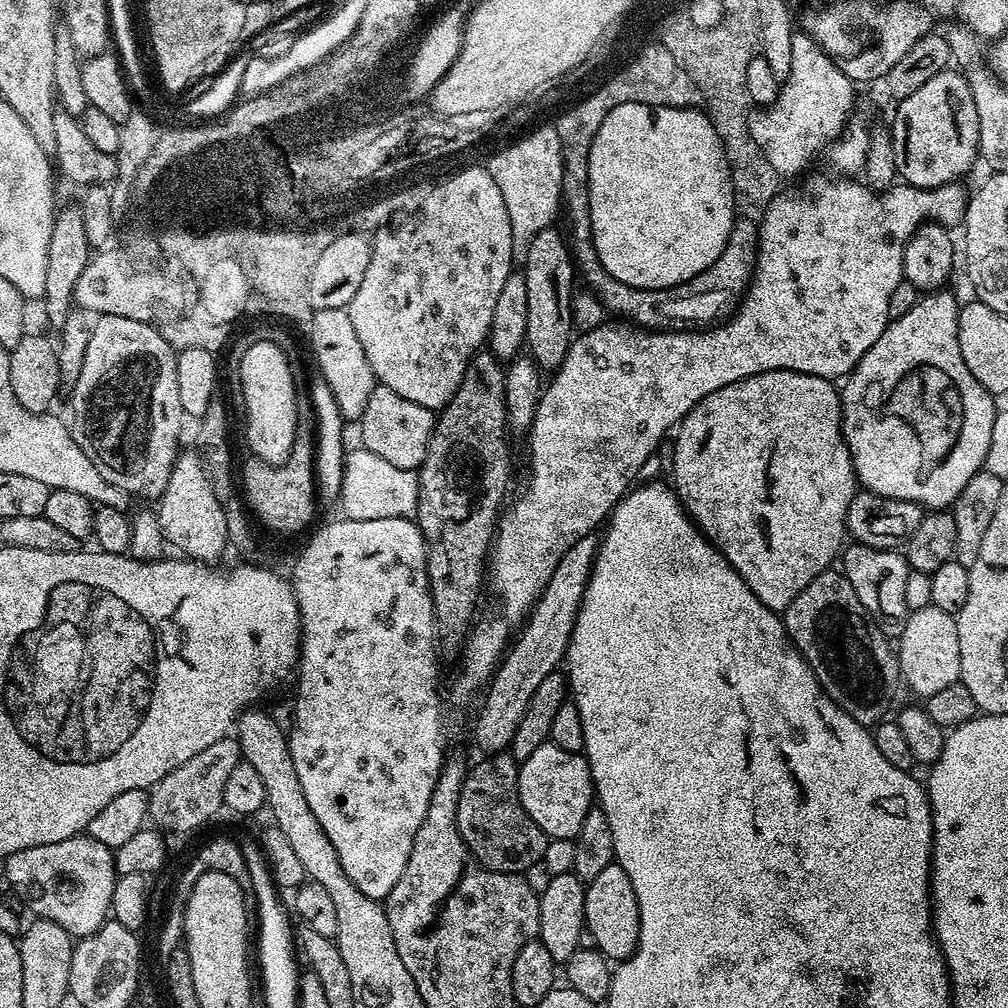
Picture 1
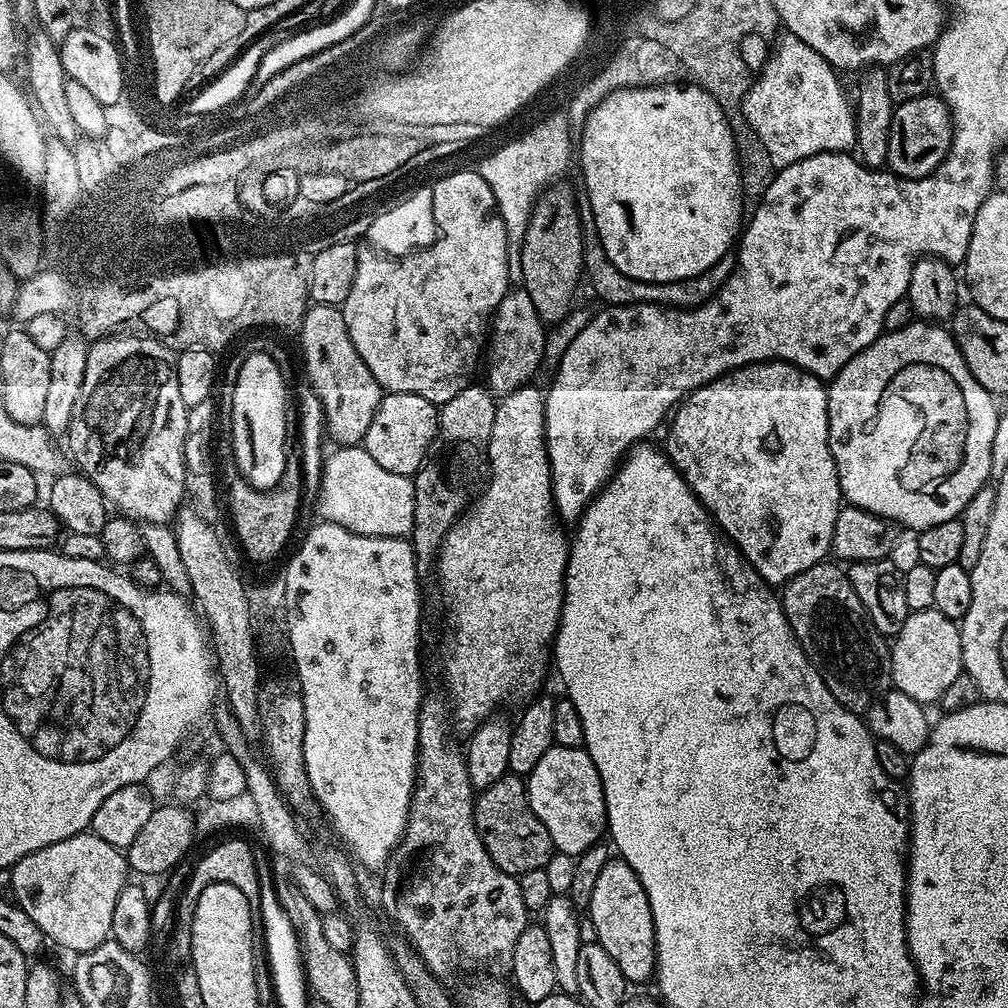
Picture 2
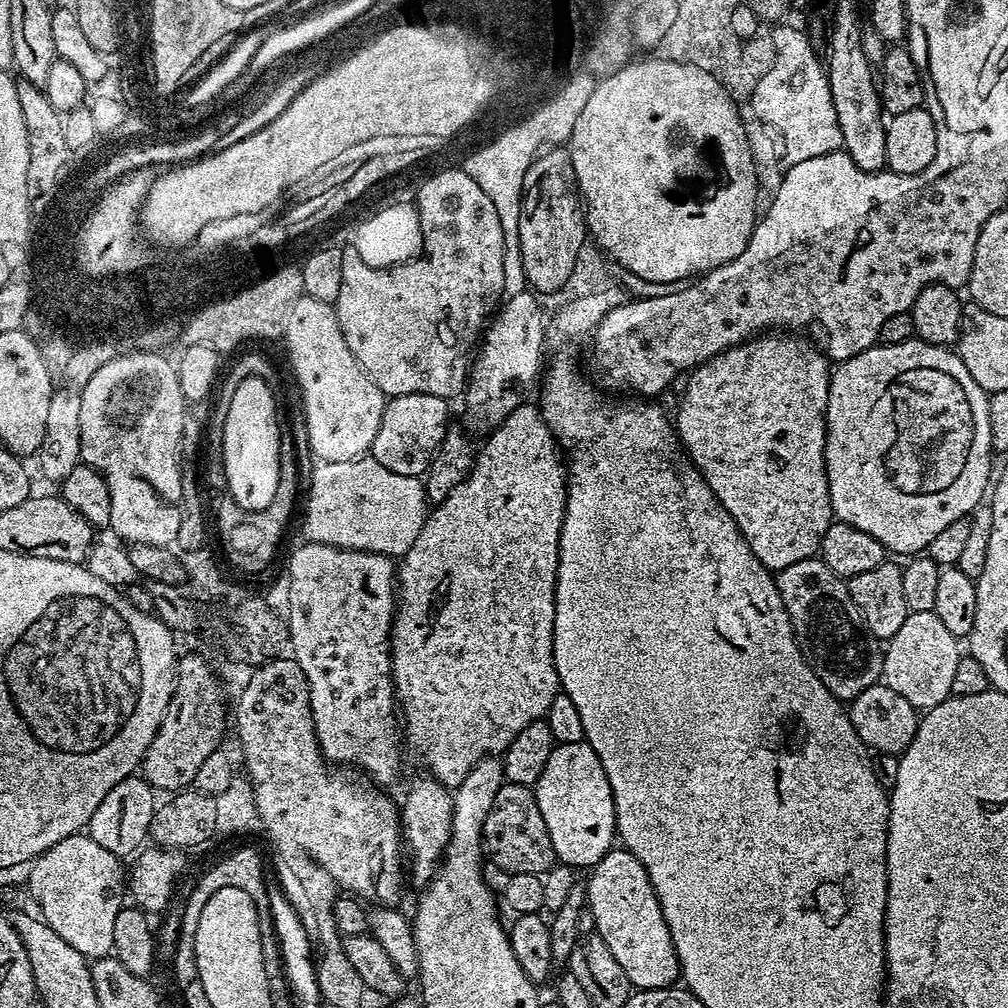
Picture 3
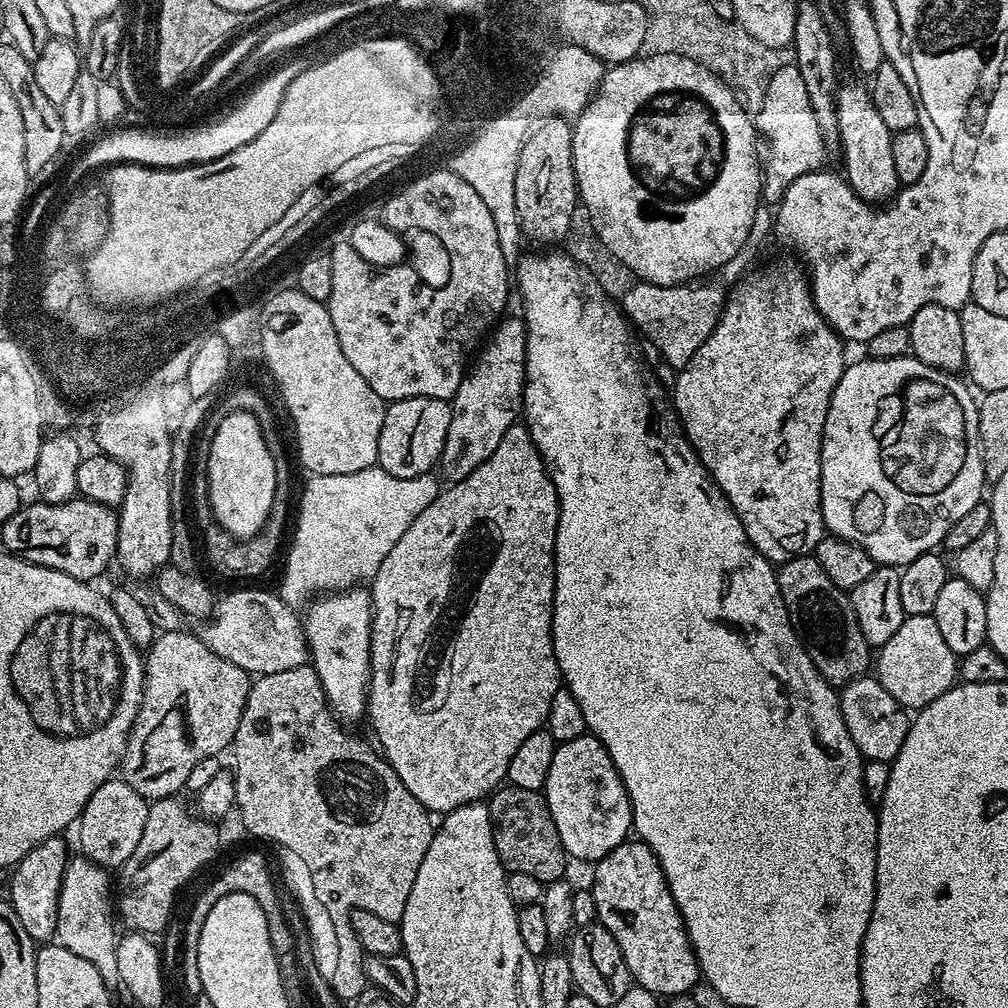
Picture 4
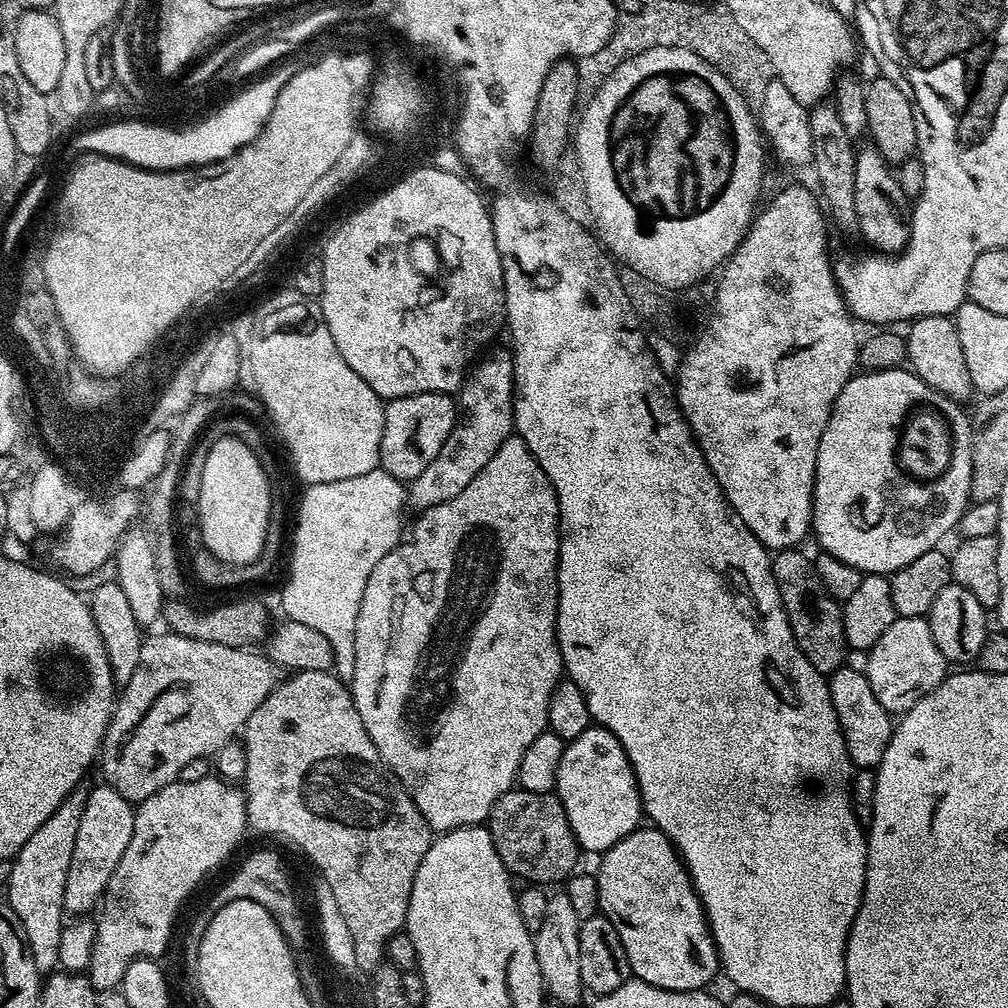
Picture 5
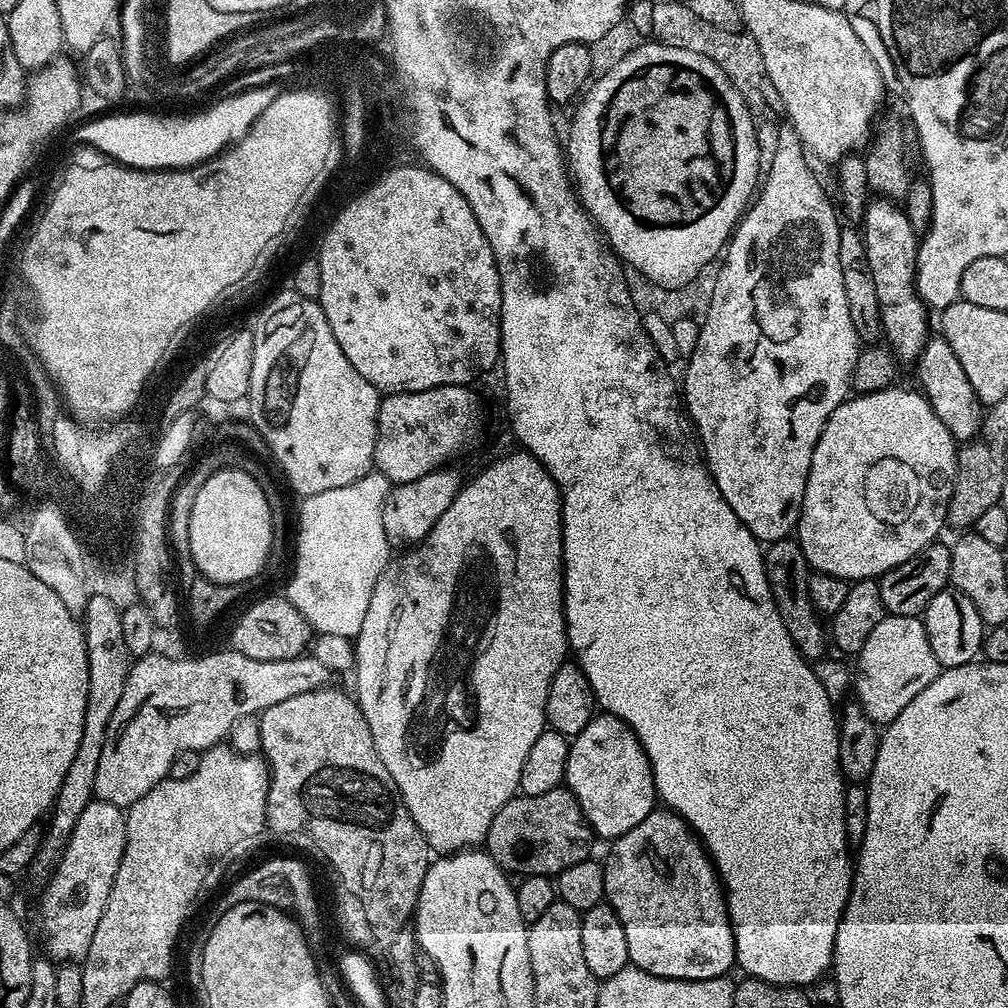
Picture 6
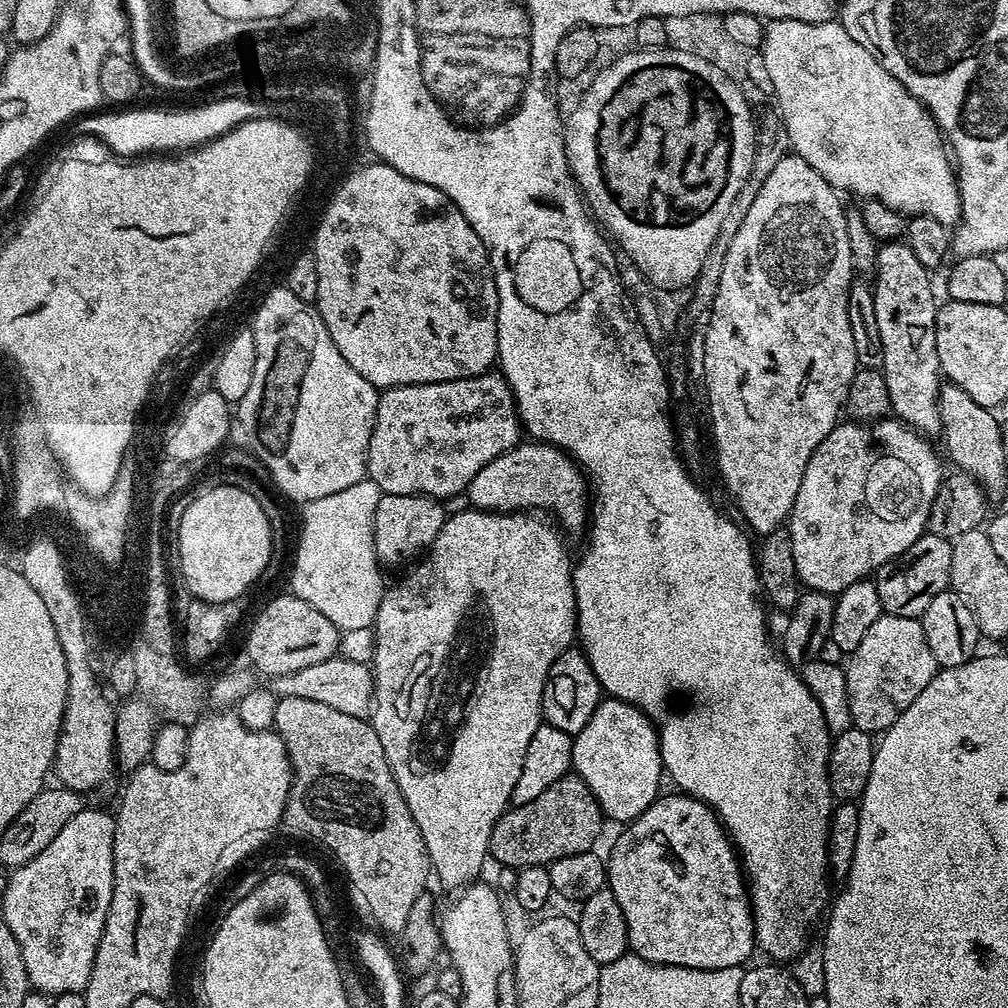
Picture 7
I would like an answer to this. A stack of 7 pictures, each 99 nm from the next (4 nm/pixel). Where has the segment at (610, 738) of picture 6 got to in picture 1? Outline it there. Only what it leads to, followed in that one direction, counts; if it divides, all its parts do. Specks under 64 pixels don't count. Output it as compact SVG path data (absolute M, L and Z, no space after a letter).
M551 742L538 746L519 765L518 794L526 814L553 840L575 841L582 818L594 807L594 789L588 761L578 752L567 752Z

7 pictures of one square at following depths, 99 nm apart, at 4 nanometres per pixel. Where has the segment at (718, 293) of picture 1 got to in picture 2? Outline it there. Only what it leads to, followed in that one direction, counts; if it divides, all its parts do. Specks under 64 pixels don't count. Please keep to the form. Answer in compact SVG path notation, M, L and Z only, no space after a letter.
M598 234L588 236L583 240L583 271L588 278L595 294L609 307L634 304L662 304L665 307L696 307L709 299L728 280L729 274L735 268L733 255L723 256L709 270L694 278L680 279L678 282L648 283L627 278L612 262L606 258L605 248L602 246Z

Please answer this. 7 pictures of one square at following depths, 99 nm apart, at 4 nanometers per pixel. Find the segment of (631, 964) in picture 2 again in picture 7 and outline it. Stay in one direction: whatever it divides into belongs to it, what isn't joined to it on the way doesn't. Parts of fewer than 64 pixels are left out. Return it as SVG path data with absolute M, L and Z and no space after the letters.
M687 794L676 796L661 795L637 818L627 825L628 828L616 840L612 853L607 853L606 867L608 879L606 887L618 898L618 906L622 906L622 915L626 917L626 930L628 931L628 946L633 956L641 956L646 962L665 964L666 966L686 966L687 968L701 968L714 970L715 968L739 968L747 965L752 952L757 951L756 946L756 919L752 916L752 897L746 883L745 873L742 871L738 853L730 839L729 833L719 816L710 805L702 800L696 800Z

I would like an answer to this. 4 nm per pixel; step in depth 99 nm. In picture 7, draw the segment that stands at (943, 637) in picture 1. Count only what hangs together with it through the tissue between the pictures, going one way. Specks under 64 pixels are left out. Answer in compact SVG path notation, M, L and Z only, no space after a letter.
M887 614L880 615L878 622L866 630L862 642L858 642L858 650L851 652L847 660L844 673L852 727L873 734L882 734L894 726L906 706L910 706L910 702L914 702L914 698L926 690L938 671L919 619Z

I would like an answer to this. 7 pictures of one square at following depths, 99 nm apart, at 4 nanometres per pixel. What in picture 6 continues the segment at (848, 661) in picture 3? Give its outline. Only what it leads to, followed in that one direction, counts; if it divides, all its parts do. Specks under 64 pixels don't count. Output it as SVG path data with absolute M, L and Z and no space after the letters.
M792 538L773 540L763 549L763 553L766 578L770 582L770 590L778 606L778 614L786 626L786 634L790 634L794 646L805 660L815 662L825 659L827 652L824 651L830 648L830 632L808 596L810 569L799 543Z

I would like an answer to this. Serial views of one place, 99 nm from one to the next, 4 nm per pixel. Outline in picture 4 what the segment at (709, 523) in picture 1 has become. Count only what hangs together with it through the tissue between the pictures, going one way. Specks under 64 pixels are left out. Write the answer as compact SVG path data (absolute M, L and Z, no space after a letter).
M799 263L796 264L776 264L765 276L756 271L745 275L728 293L724 308L721 310L720 320L714 326L713 332L702 342L698 350L694 351L694 356L686 363L685 368L677 371L676 384L670 389L672 407L680 416L680 422L684 426L688 440L692 443L692 449L698 454L698 458L704 464L704 469L711 474L712 479L726 494L730 506L738 514L752 545L776 566L792 560L803 552L815 553L818 542L826 535L820 505L820 443L826 426L830 398L846 367L845 341L836 335L824 315L817 310L809 277L805 269Z

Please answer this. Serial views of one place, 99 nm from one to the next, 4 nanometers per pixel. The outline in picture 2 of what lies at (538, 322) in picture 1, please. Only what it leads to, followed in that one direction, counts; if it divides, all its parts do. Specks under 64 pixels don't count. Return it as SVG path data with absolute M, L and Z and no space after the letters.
M564 182L555 183L540 194L532 212L523 242L521 244L522 258L522 287L527 290L530 300L541 320L546 324L557 324L563 320L571 308L570 298L583 275L583 238L581 236L581 224L575 206L574 190L564 185Z

